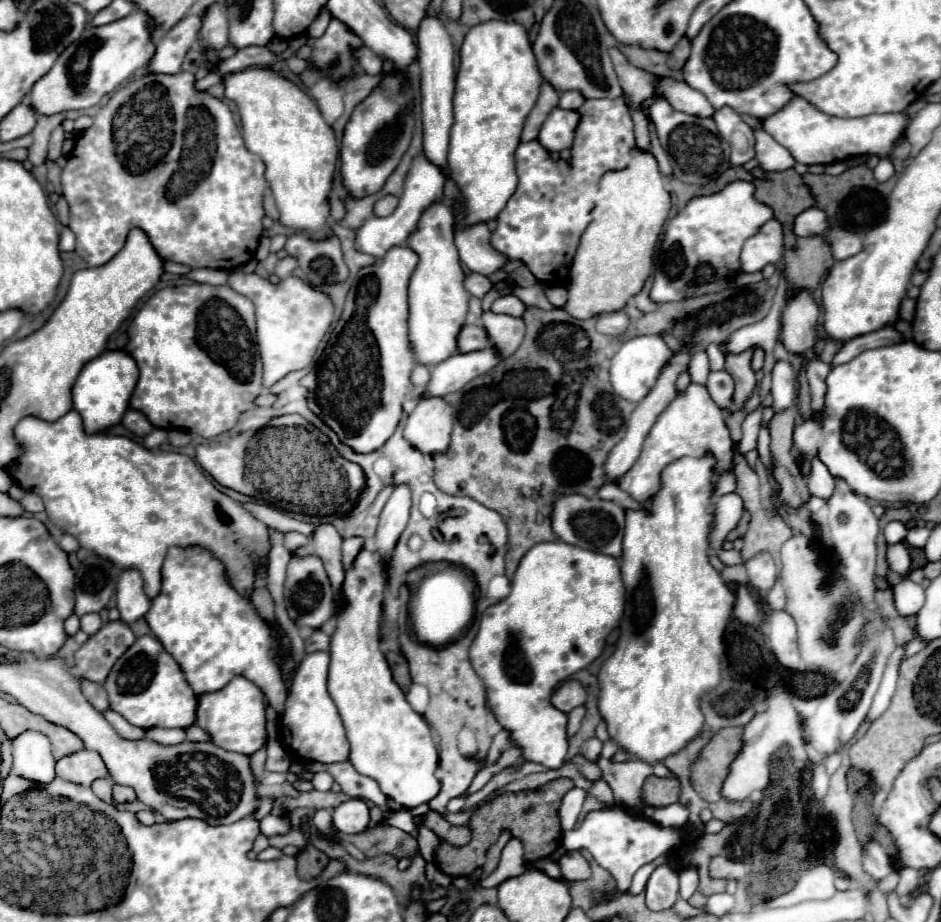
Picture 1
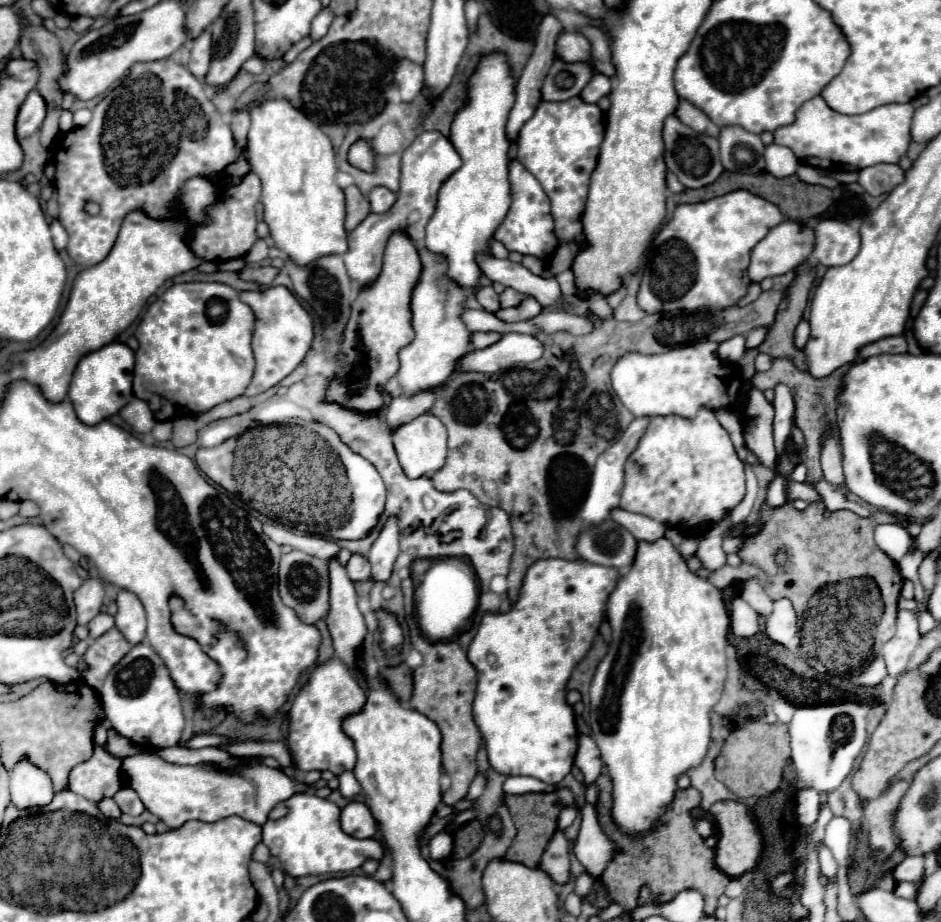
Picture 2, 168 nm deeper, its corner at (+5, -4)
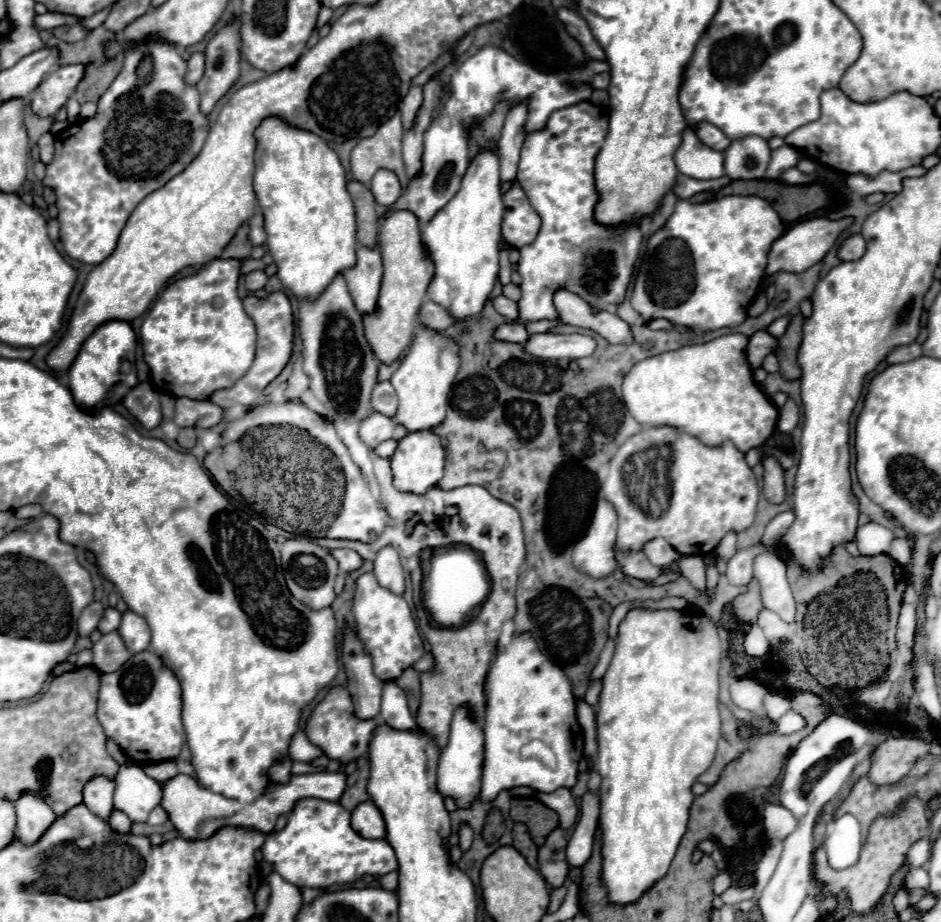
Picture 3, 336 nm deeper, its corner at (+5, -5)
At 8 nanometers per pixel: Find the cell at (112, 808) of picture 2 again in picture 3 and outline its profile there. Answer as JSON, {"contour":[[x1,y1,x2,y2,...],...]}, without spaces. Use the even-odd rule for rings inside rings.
{"contour":[[118,809,112,811,112,815,108,817,108,823,110,823,110,827,112,827,114,831,118,831,118,833,130,833,132,821,128,819,128,815,124,815,124,813,118,811]]}

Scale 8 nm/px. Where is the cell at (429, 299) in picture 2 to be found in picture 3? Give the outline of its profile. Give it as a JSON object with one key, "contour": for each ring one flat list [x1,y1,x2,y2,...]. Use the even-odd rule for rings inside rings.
{"contour":[[420,325,412,345,408,347,406,357,402,359,400,367,390,379,400,401,396,421,402,423,408,431,434,429,438,423,442,423,449,407,448,394,452,393,458,367,460,367,460,345,452,337,442,335,440,331]]}

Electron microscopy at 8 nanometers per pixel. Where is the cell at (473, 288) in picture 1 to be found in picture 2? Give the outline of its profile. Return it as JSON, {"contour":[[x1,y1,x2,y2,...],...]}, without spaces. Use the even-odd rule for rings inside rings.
{"contour":[[492,286,480,288,480,290,476,292,476,298,478,298,478,302,482,304,482,308,484,308,484,310,488,310,488,312,498,312,498,310,500,310,498,294,494,292,494,288,492,288]]}

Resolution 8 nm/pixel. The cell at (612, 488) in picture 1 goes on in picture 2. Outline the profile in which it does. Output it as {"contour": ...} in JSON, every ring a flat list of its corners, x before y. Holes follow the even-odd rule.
{"contour":[[616,508,616,514,612,514,612,520,618,522,620,526,624,526,634,538,638,538,638,542,656,542,660,538,664,538,666,534,666,526,652,520,652,518,644,518,642,514,628,514,626,510]]}

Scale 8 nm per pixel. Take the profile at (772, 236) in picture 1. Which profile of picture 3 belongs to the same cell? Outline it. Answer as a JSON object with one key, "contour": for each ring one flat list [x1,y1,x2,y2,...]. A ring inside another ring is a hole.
{"contour":[[816,217,816,219,806,219,800,223,794,223,792,227,788,227,770,247,768,253,768,265,766,265,766,277,776,275,780,271,786,273,802,273,808,267,816,265,818,261,822,261,822,257,830,251,830,247,836,243,840,231,844,227,850,225,850,219,842,219,842,221,830,221,824,217]]}

